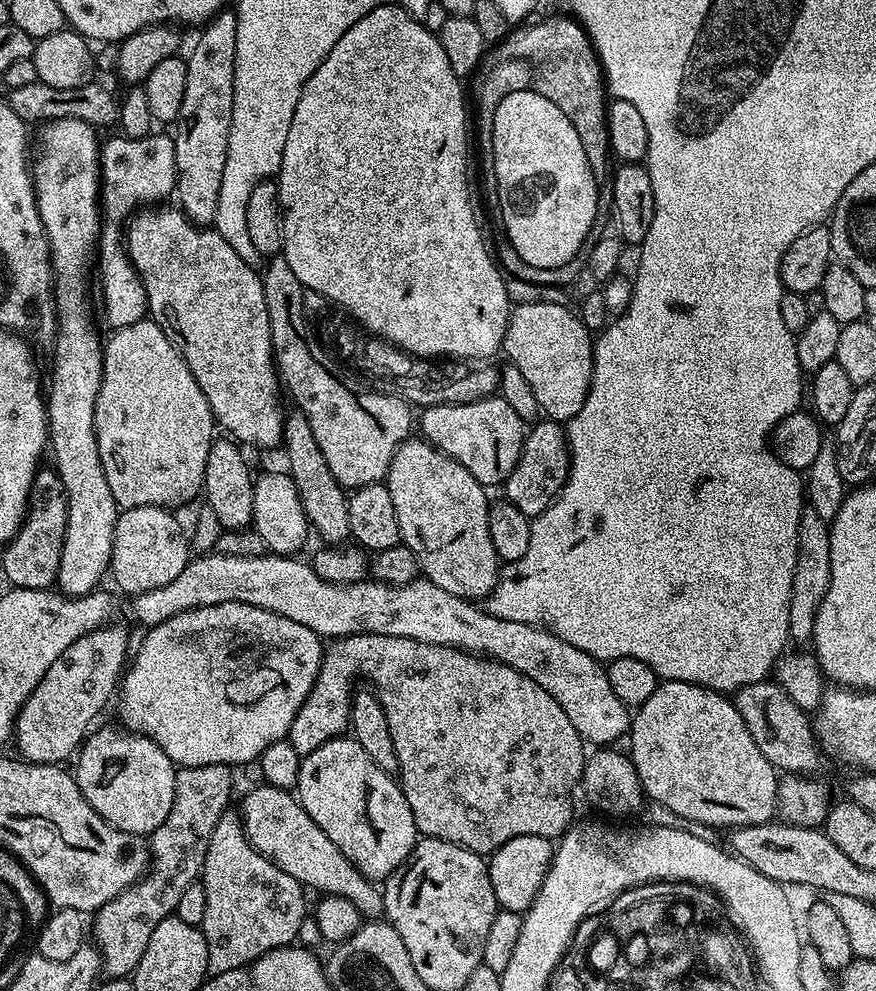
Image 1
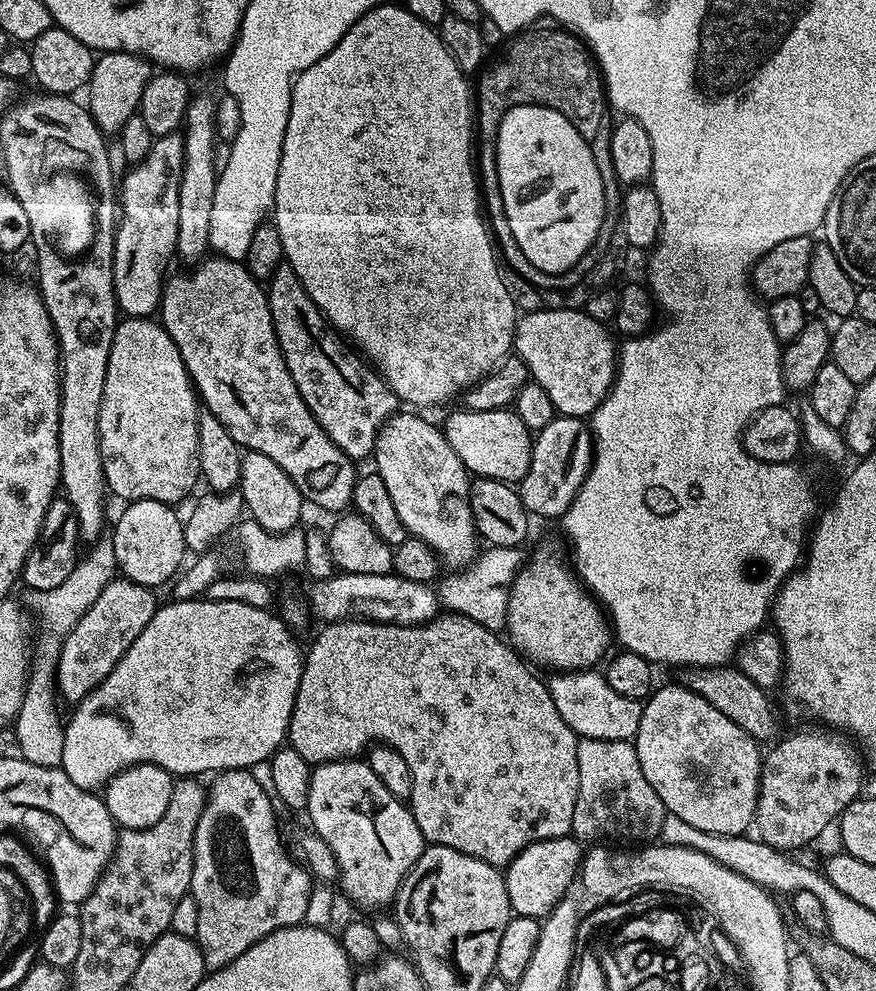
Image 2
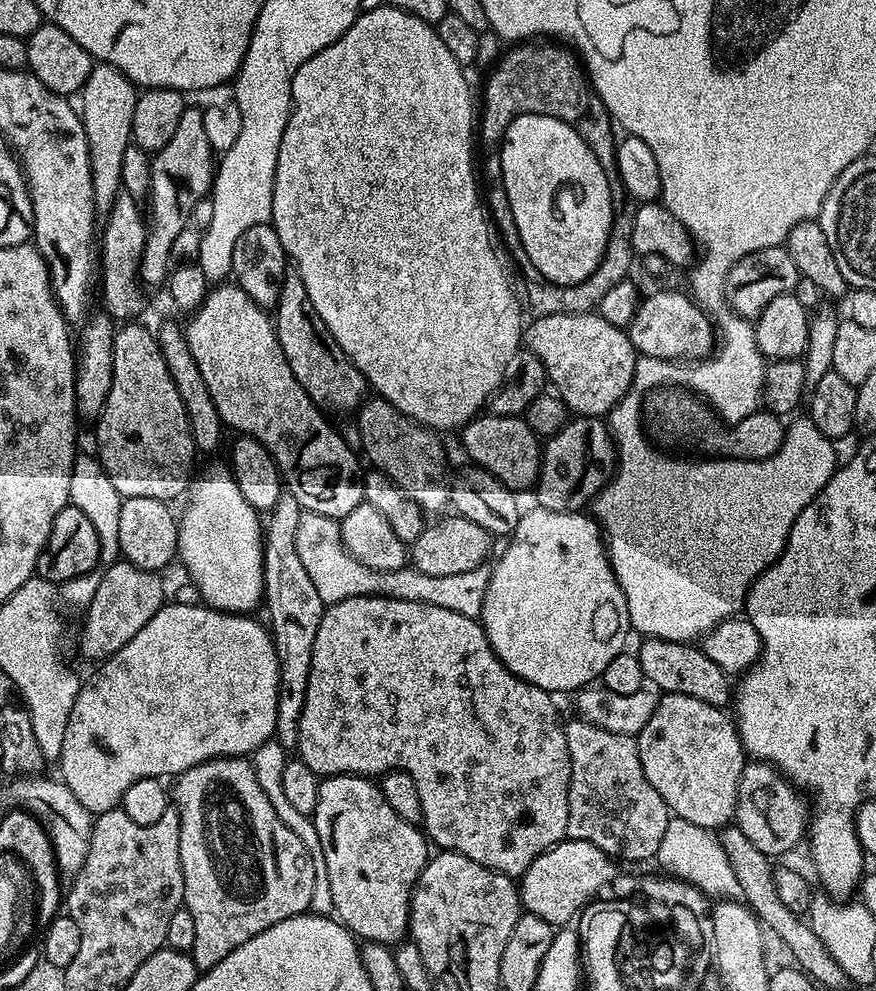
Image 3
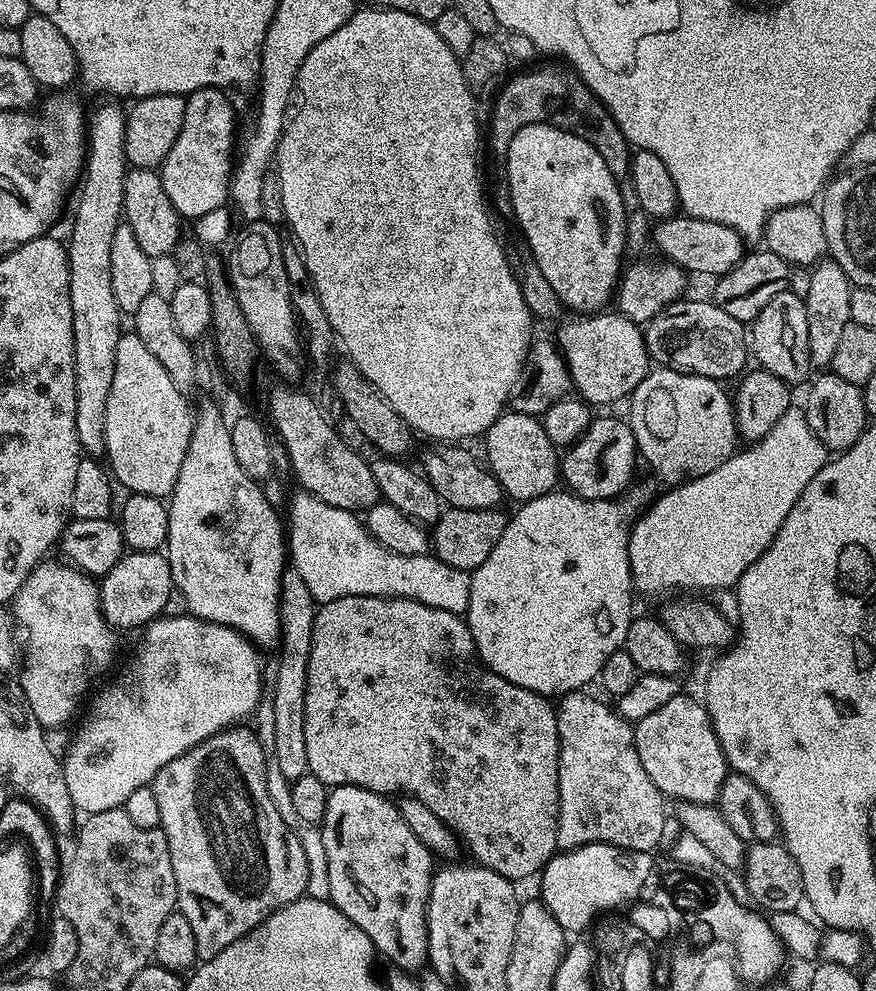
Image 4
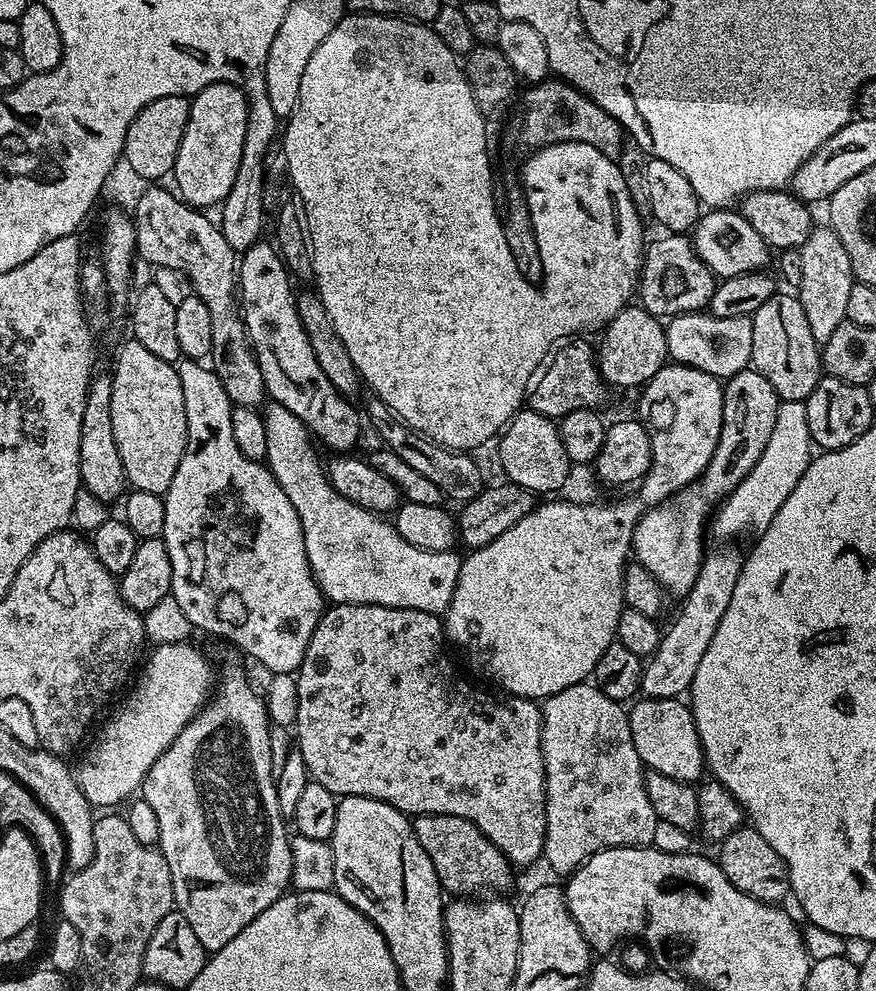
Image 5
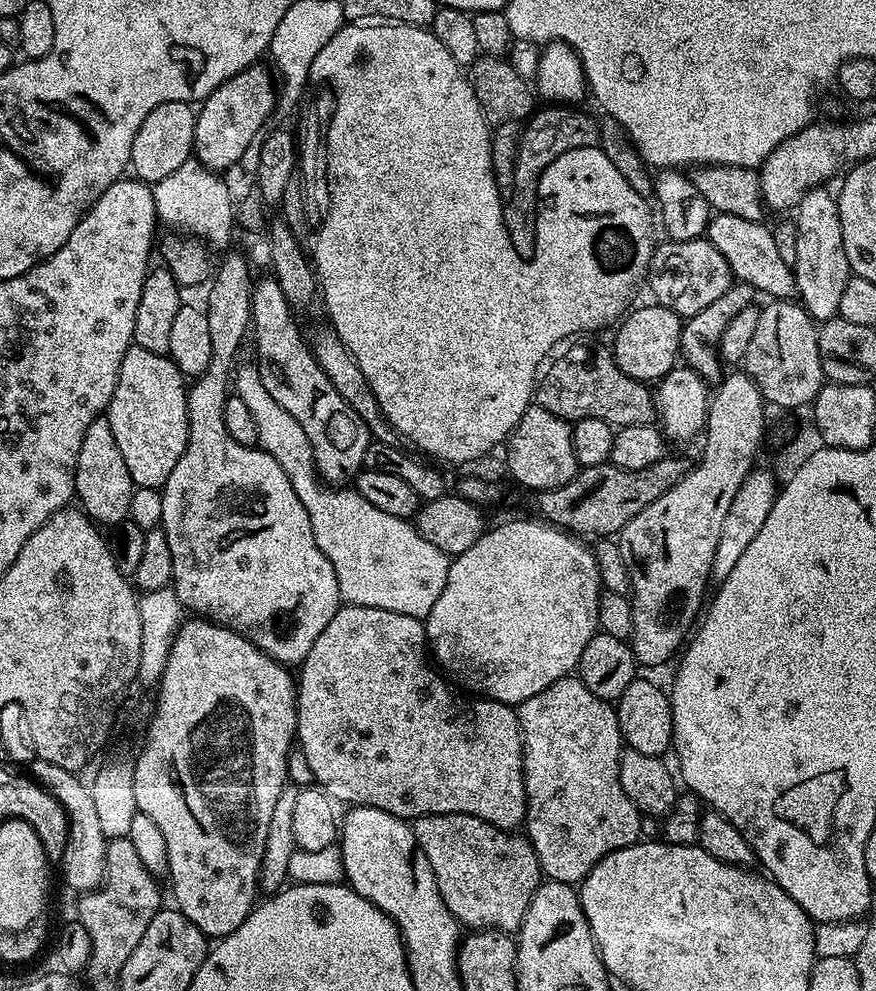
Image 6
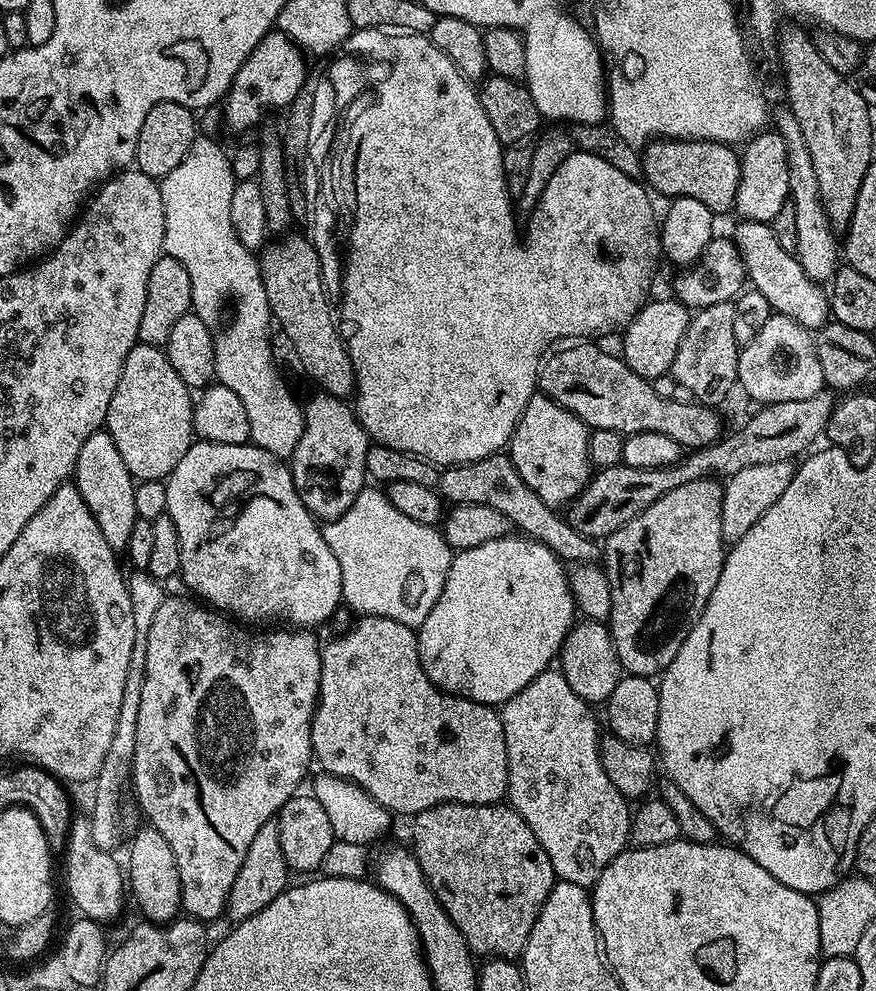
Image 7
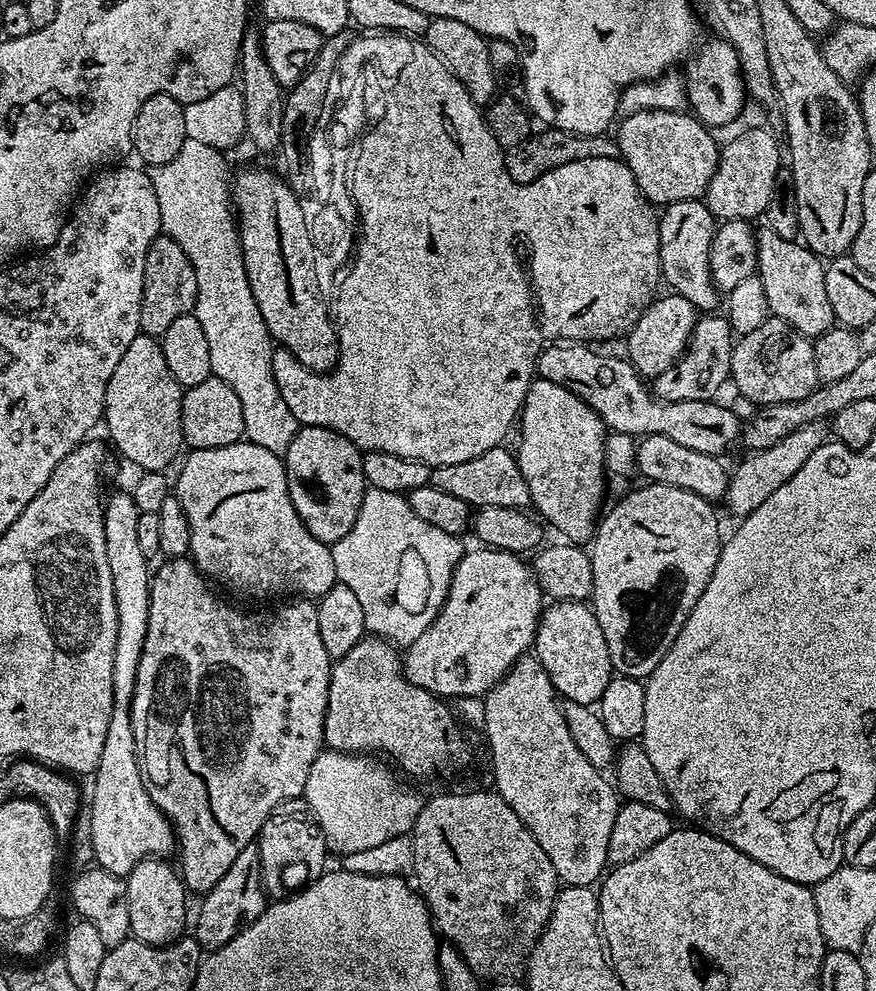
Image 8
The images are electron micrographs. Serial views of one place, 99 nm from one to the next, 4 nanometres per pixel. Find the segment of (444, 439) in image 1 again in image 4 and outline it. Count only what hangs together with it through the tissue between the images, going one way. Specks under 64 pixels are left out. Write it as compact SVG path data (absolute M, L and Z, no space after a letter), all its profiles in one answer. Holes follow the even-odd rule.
M505 411L493 419L492 425L482 437L482 443L484 452L488 455L487 467L496 475L496 480L505 493L509 497L513 496L516 502L545 496L557 487L561 479L558 449L550 442L550 438L546 438L544 425L537 417Z

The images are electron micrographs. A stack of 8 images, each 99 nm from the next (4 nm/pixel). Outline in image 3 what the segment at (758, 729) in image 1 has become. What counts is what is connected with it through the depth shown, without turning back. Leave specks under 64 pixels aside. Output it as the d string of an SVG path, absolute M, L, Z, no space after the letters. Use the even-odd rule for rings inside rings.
M644 638L639 641L640 665L645 681L653 689L667 694L690 694L690 698L698 698L702 702L710 702L710 706L727 709L734 696L733 681L718 666L718 662L706 658L703 647L689 642L666 642L662 638Z

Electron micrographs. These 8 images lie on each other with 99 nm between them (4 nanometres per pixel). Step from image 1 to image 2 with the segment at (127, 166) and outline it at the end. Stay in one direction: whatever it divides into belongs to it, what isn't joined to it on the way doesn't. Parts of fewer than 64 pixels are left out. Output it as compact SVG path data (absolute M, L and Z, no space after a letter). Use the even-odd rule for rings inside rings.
M180 132L157 136L150 150L139 164L128 168L118 184L118 212L122 219L116 229L116 241L112 247L112 289L116 295L116 307L125 317L148 318L159 309L160 296L164 292L168 259L176 256L178 242L178 186L180 171L184 165L184 138Z

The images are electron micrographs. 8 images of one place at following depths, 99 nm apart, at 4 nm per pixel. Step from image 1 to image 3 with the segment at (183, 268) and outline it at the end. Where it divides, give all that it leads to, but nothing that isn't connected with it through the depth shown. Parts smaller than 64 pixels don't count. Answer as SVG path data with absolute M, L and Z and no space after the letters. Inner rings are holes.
M220 282L209 291L207 298L202 301L200 307L187 317L188 324L183 325L184 337L190 346L190 354L194 354L194 362L198 362L198 370L202 373L202 379L206 381L206 386L210 390L210 398L214 398L214 406L225 425L231 431L233 428L233 433L242 436L253 436L255 440L262 442L262 446L266 446L266 450L274 458L276 467L280 469L287 492L294 494L294 498L298 498L303 511L322 514L330 517L331 520L339 522L346 514L350 514L350 510L354 510L354 506L364 503L362 467L360 468L359 462L356 461L356 456L352 453L351 446L332 429L332 424L328 421L331 419L316 407L316 404L306 394L306 390L302 390L298 378L294 378L294 370L290 370L290 362L286 362L286 354L282 354L282 346L276 337L276 326L273 317L269 313L267 316L264 312L267 311L258 302L254 302L254 298L250 298L250 294L246 294L246 290L242 290L235 282Z

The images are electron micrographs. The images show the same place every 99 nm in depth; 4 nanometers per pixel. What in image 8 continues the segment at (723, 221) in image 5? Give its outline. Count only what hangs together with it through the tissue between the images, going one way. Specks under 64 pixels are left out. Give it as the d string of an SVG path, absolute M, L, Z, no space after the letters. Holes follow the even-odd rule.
M767 226L756 232L756 270L766 290L769 313L784 320L795 332L817 338L834 327L830 298L826 294L825 265L803 243L786 241Z

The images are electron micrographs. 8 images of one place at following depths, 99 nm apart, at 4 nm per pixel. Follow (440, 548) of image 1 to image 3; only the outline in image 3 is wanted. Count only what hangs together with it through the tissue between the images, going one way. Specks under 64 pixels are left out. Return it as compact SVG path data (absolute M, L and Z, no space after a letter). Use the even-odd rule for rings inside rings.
M365 399L355 416L356 428L360 431L360 444L368 455L367 463L379 472L386 473L419 506L421 512L447 513L450 508L450 476L448 464L444 461L444 448L436 437L439 435L433 429L408 419L388 400Z

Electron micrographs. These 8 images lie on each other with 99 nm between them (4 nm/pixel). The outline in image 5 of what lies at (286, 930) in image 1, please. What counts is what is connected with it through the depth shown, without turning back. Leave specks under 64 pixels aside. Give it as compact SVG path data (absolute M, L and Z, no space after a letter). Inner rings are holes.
M232 664L224 672L224 681L215 685L207 704L201 708L200 713L170 742L170 746L150 766L142 785L142 798L150 802L150 807L154 810L154 815L158 818L158 834L160 835L159 850L166 858L166 866L170 866L170 878L172 879L172 903L175 911L181 912L190 922L194 934L198 937L198 942L202 942L205 953L211 954L222 950L230 938L237 934L242 934L266 906L270 906L289 891L292 883L291 876L291 842L289 840L290 832L284 829L286 818L280 812L278 798L276 797L276 778L274 775L274 760L272 764L272 728L270 725L268 706L265 703L265 697L258 694L252 689L252 684L248 681L248 676L239 668L238 665Z

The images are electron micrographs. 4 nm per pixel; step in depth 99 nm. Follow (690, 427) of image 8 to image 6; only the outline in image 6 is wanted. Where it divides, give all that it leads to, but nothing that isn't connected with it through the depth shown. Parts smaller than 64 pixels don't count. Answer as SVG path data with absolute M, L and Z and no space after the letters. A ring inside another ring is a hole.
M569 338L559 340L542 358L536 371L536 390L534 400L539 407L550 410L550 414L575 422L582 418L602 418L602 422L619 430L626 426L651 424L657 419L656 402L649 385L643 380L635 380L626 374L616 364L616 357L607 347L600 344L587 344L584 338Z

